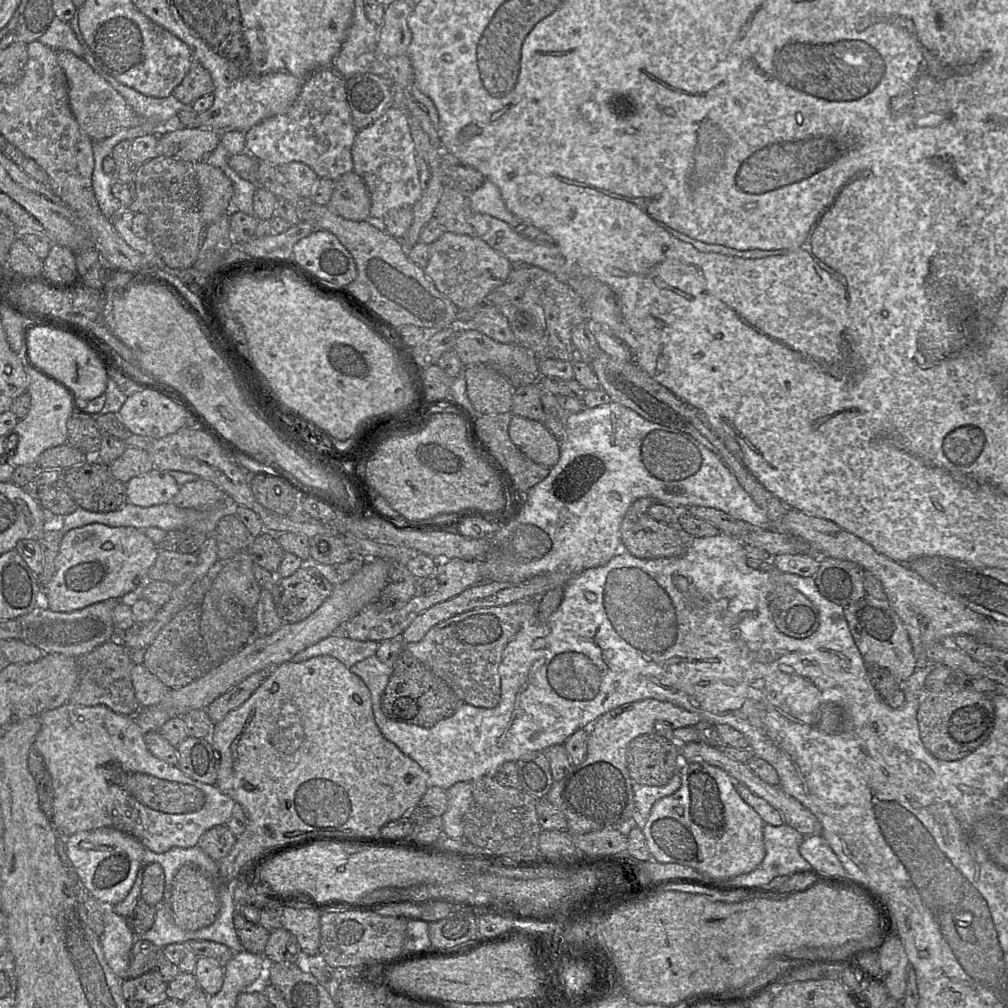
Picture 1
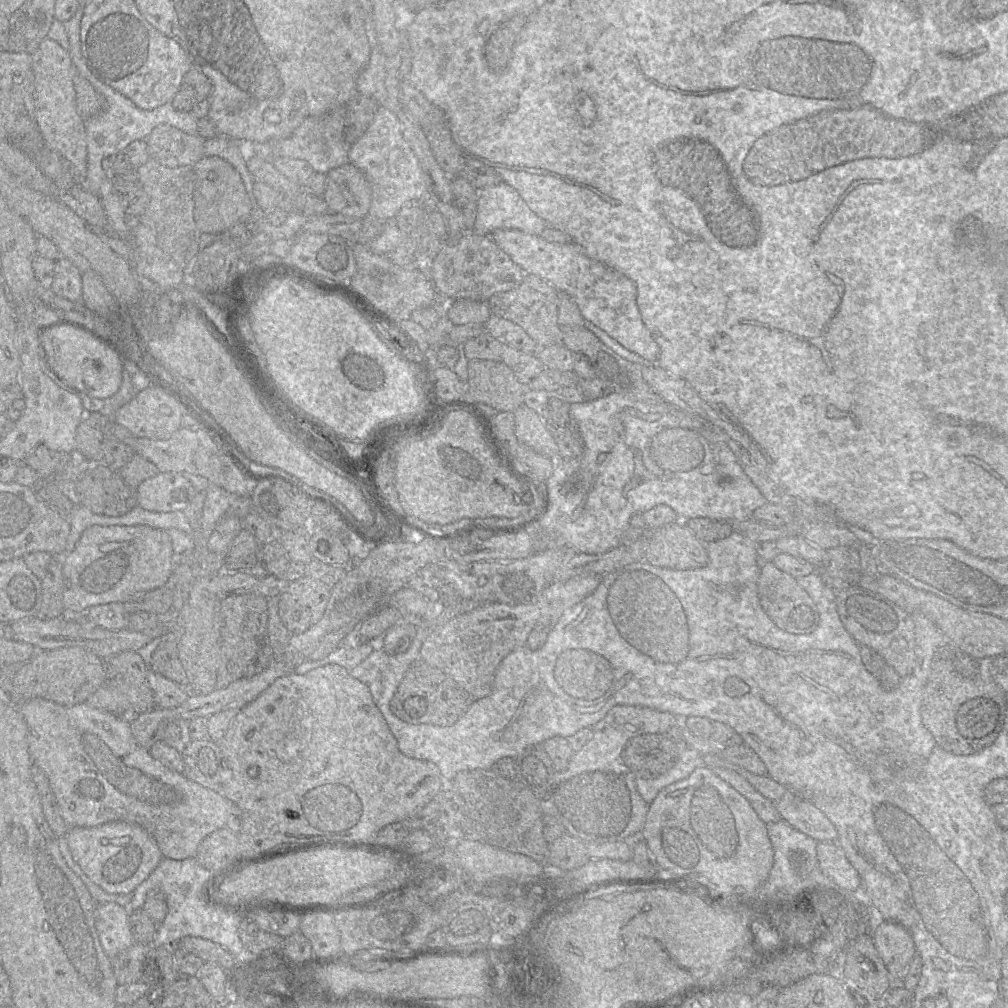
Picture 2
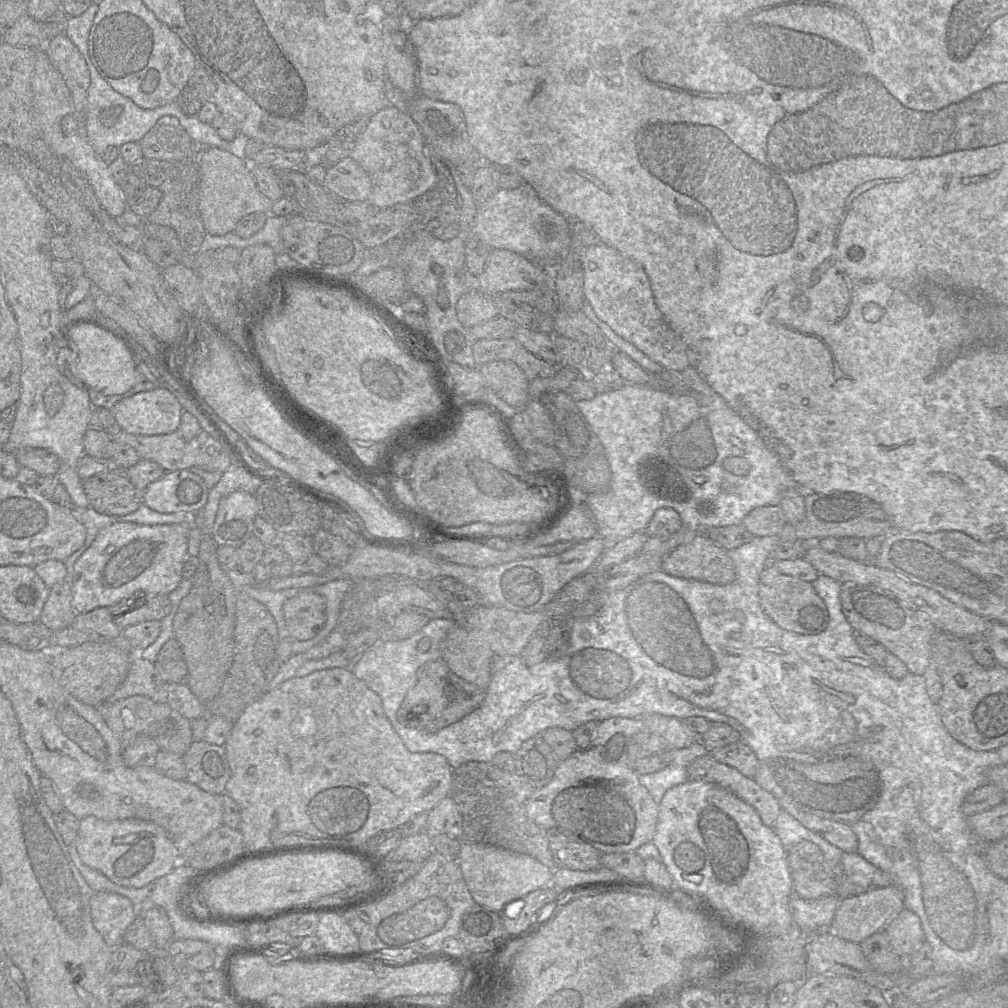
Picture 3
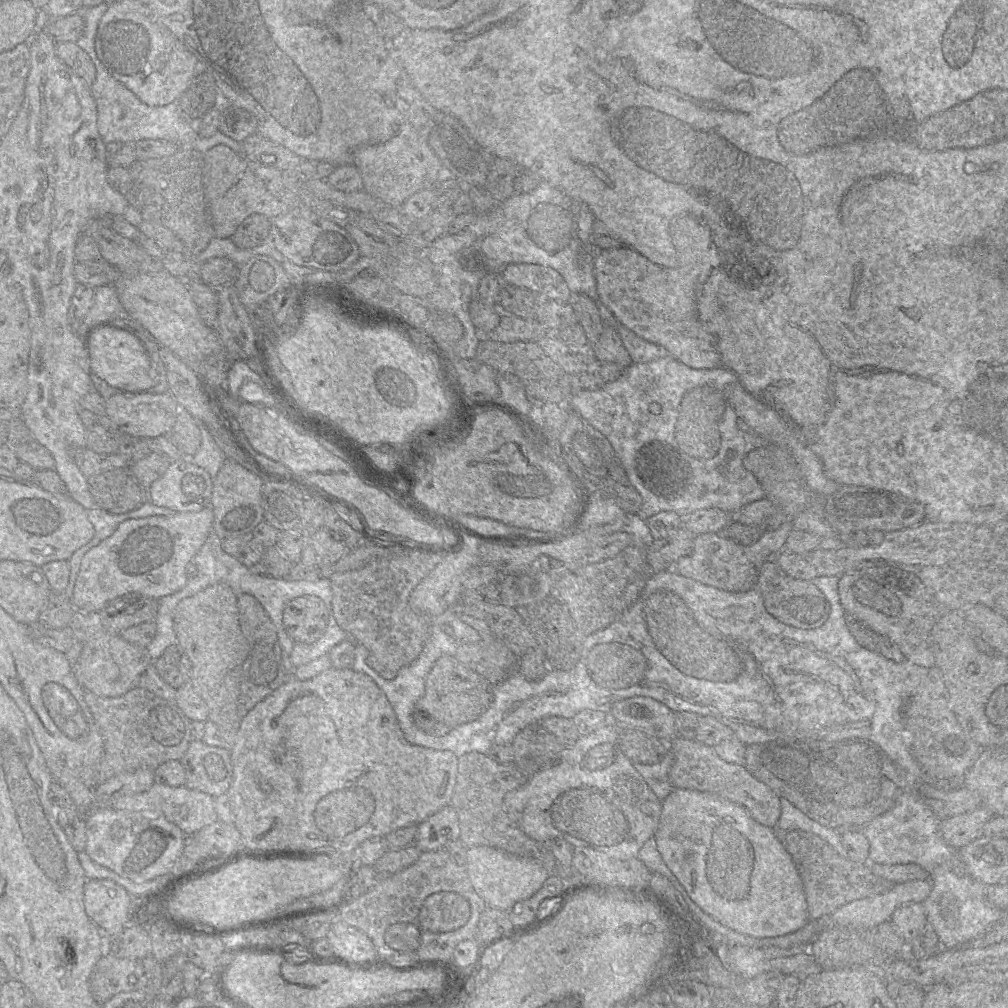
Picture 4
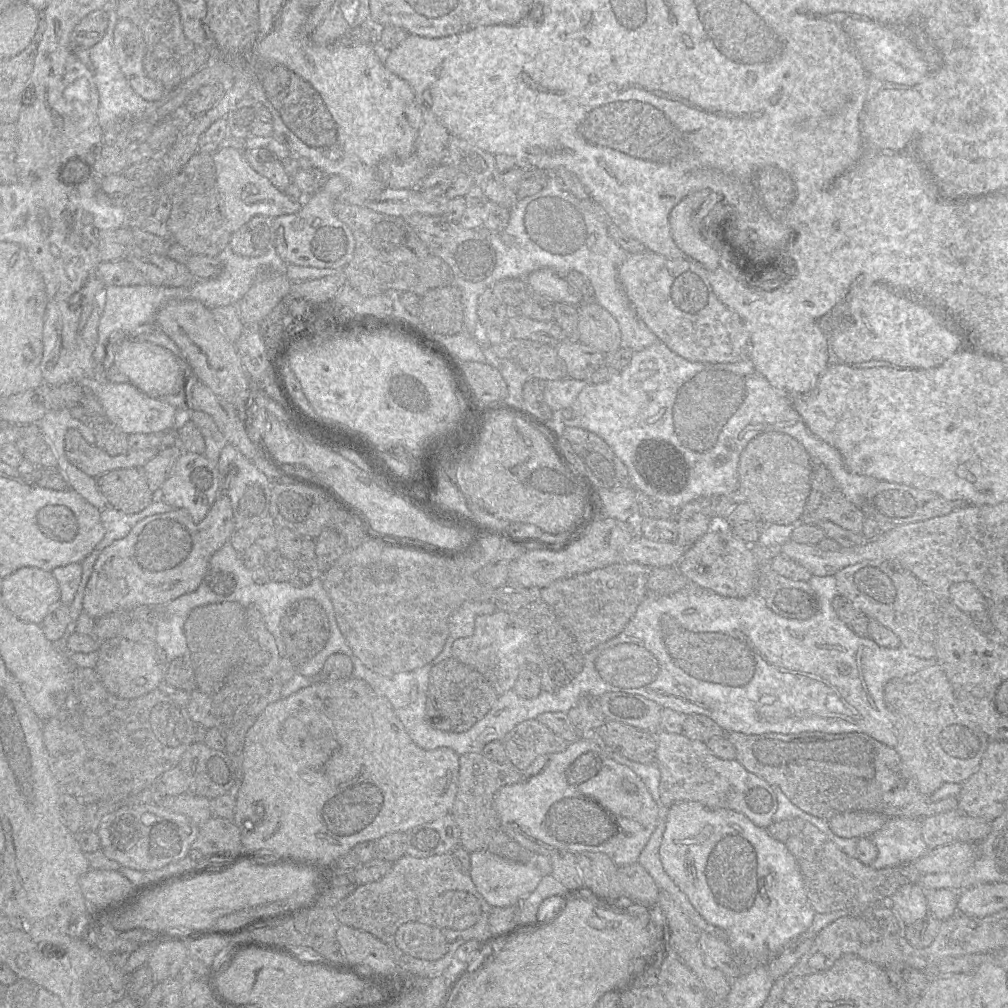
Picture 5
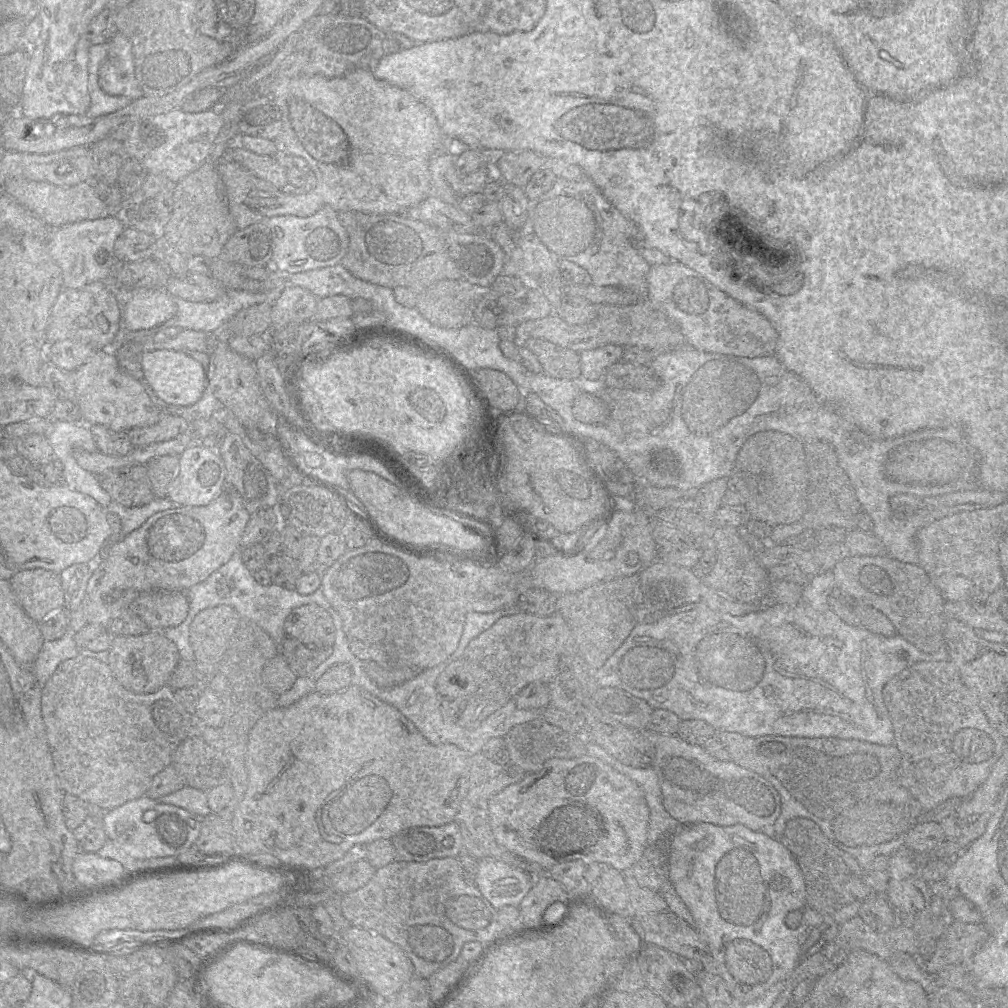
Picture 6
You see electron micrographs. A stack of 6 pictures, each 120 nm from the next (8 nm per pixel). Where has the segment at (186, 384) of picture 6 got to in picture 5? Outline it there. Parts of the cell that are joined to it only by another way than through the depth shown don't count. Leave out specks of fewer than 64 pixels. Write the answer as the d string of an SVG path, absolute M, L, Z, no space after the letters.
M121 341L115 353L114 365L131 384L155 399L176 394L180 391L180 386L185 384L180 360L169 350L149 342Z

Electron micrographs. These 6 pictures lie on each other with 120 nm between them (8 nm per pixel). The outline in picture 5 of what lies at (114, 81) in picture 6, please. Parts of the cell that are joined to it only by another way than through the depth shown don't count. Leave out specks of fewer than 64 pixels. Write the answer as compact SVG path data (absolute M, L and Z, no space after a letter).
M120 18L113 30L113 50L117 63L136 94L149 102L162 100L169 92L149 78L143 68L146 43L141 30L130 20Z

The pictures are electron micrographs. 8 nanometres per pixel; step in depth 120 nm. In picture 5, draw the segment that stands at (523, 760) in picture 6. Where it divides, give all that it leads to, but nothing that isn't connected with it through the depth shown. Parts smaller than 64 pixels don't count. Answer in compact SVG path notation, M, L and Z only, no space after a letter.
M536 719L517 724L502 742L509 761L522 772L539 756L563 752L569 744Z

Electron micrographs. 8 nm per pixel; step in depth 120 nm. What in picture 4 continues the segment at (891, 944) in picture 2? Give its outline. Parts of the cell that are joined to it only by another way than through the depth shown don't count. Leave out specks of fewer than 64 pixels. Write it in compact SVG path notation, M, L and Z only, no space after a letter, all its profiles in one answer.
M906 903L895 909L890 922L906 944L910 943L927 924L927 913L921 903Z

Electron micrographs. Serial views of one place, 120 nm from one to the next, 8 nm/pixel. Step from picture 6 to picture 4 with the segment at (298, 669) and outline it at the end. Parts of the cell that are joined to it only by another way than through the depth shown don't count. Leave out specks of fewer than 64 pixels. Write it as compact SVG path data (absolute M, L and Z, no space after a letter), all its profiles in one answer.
M315 595L292 599L284 608L283 626L294 643L311 644L317 641L328 626L325 603Z

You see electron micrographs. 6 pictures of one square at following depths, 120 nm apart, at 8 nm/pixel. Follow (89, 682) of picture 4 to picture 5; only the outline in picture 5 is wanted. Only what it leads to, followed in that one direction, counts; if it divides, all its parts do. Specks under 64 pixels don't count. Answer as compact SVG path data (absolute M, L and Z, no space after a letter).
M116 636L99 643L94 667L106 689L118 698L135 699L158 689L169 665L165 651L154 641L130 641Z

